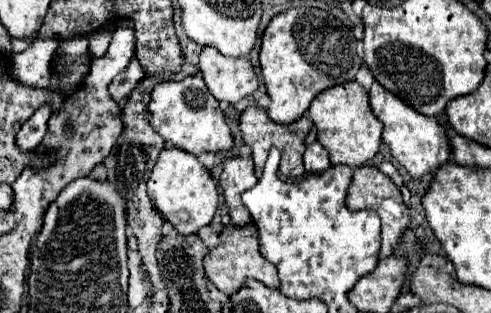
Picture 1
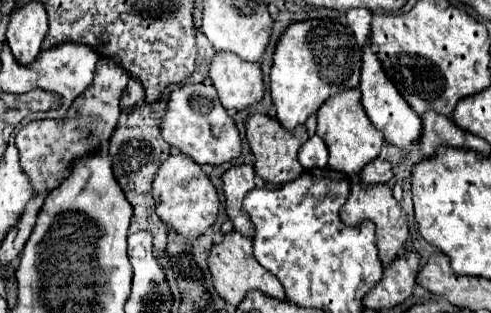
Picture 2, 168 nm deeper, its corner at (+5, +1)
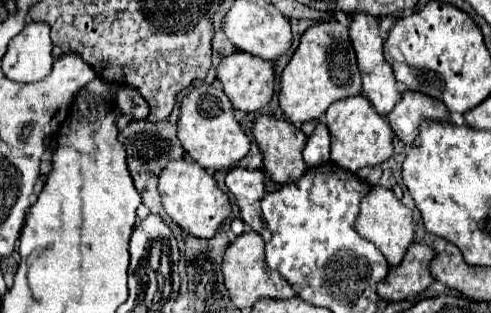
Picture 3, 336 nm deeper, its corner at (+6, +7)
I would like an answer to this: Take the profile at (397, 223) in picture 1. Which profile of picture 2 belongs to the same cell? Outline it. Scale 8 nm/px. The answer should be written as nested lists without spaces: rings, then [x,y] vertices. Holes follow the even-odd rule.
[[[359,175],[351,177],[351,193],[349,193],[347,203],[341,209],[341,219],[347,225],[361,223],[363,219],[371,219],[375,223],[375,227],[377,227],[377,247],[379,247],[379,257],[381,257],[383,265],[391,263],[397,257],[399,249],[405,245],[405,241],[409,237],[407,215],[405,215],[403,207],[391,195],[391,189],[387,185],[365,185]]]

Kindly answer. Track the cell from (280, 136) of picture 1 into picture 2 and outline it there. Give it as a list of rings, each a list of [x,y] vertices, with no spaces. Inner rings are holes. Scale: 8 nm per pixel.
[[[257,113],[247,121],[245,127],[247,127],[247,141],[251,147],[251,153],[255,155],[255,173],[261,179],[277,185],[277,183],[287,183],[295,179],[303,171],[301,163],[297,161],[297,151],[309,139],[305,125],[299,125],[295,129],[283,129],[277,119]]]

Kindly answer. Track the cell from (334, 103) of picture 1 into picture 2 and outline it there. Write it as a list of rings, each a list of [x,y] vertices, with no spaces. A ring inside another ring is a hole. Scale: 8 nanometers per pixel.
[[[341,91],[339,95],[331,95],[323,107],[317,111],[317,135],[325,141],[329,149],[329,167],[335,171],[341,171],[345,175],[361,173],[361,169],[379,155],[383,147],[383,135],[381,131],[369,121],[361,107],[361,91]]]

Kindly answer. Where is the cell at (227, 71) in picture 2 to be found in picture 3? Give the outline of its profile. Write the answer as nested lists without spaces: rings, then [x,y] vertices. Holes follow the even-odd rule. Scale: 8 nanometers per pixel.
[[[236,51],[234,55],[222,59],[216,73],[218,73],[218,79],[224,87],[224,93],[232,101],[234,109],[240,109],[244,113],[256,113],[258,109],[266,107],[272,101],[274,79],[276,79],[272,61],[264,61],[264,59],[254,57],[250,53],[244,53],[244,51]]]

